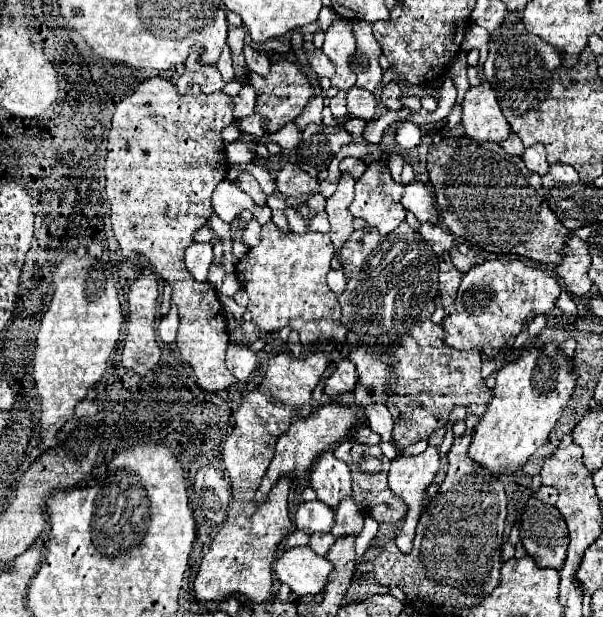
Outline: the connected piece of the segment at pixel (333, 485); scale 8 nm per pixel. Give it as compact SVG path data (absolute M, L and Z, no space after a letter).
M323 452L317 458L309 474L311 486L317 492L317 498L325 502L329 508L337 508L337 504L351 496L351 474L345 462L337 460L333 452Z

